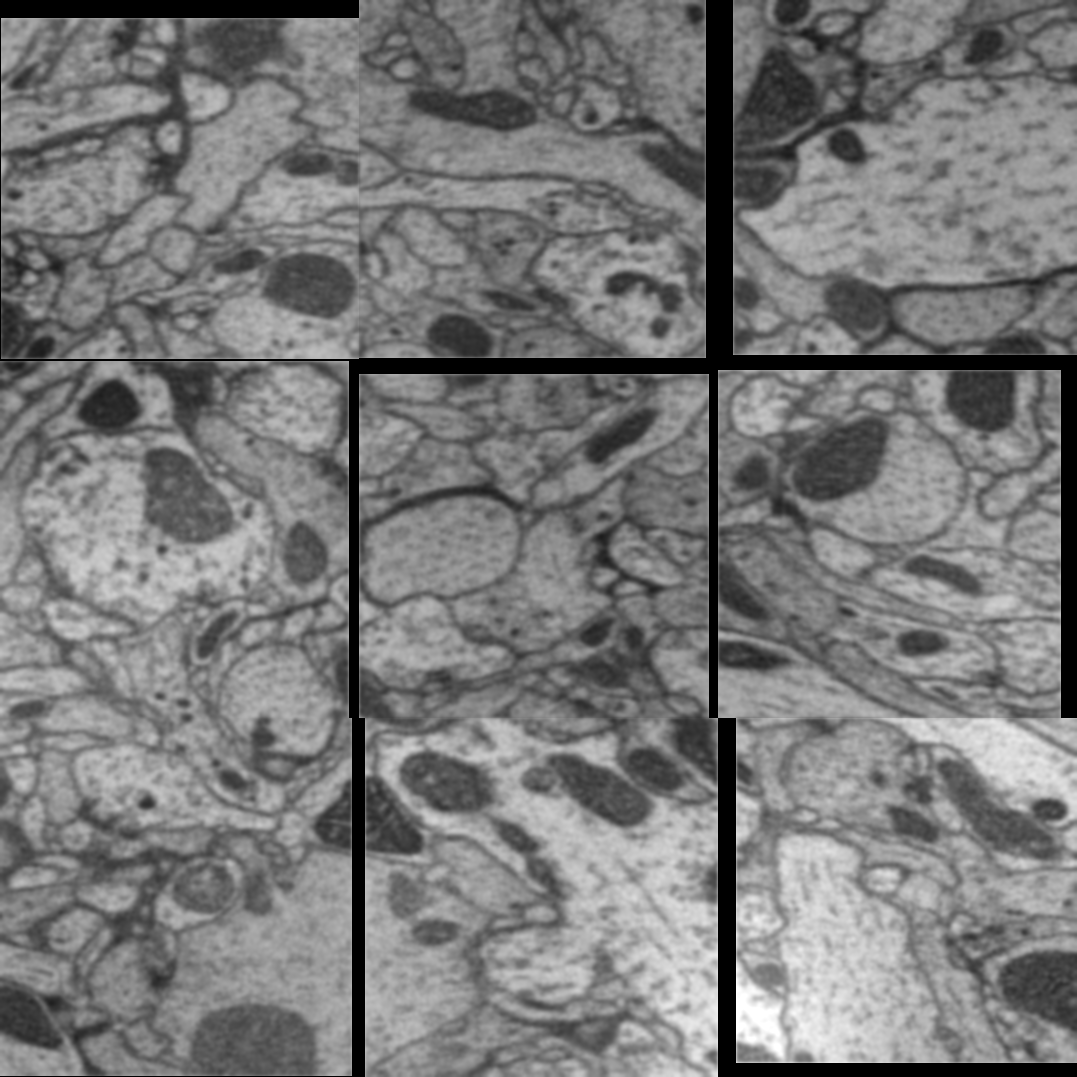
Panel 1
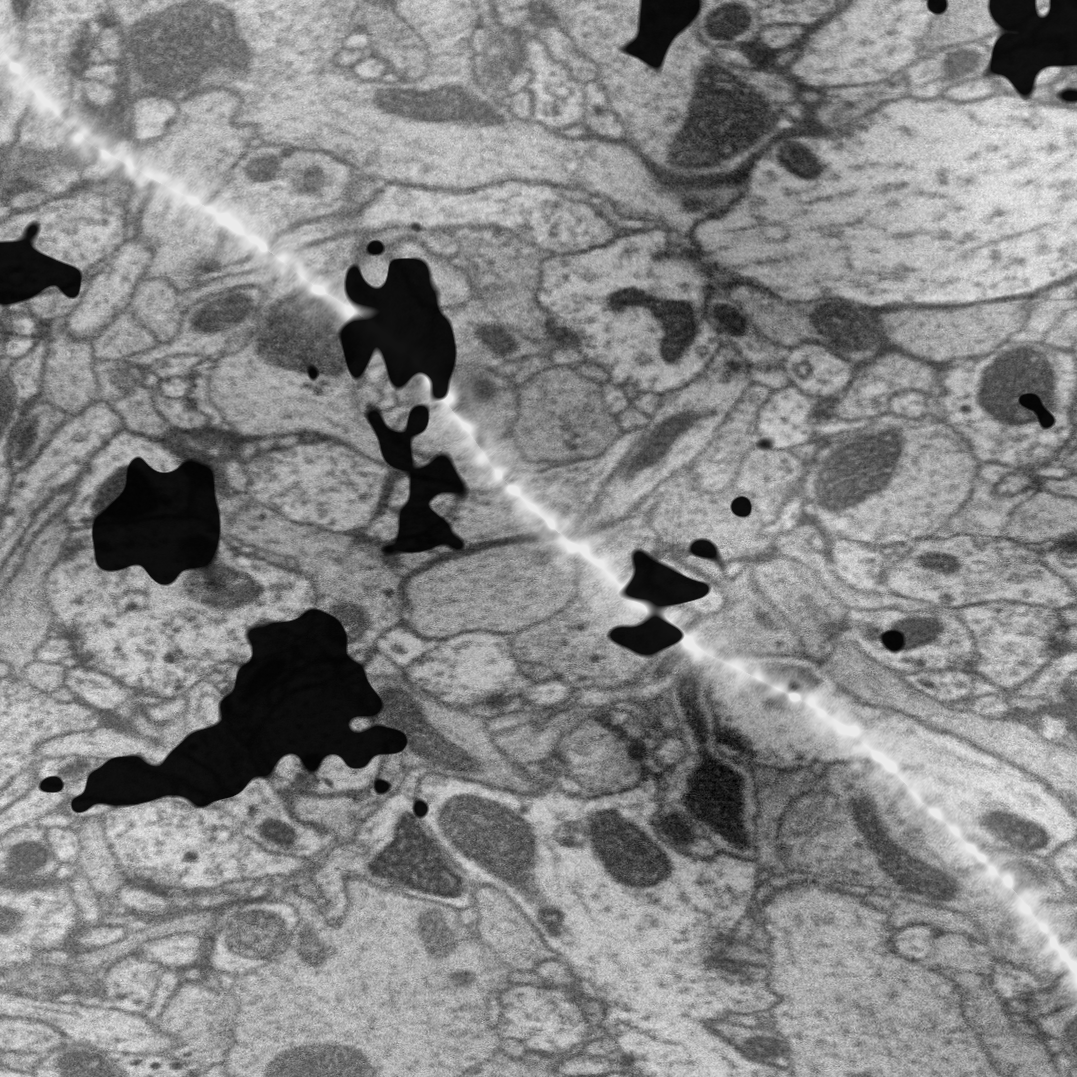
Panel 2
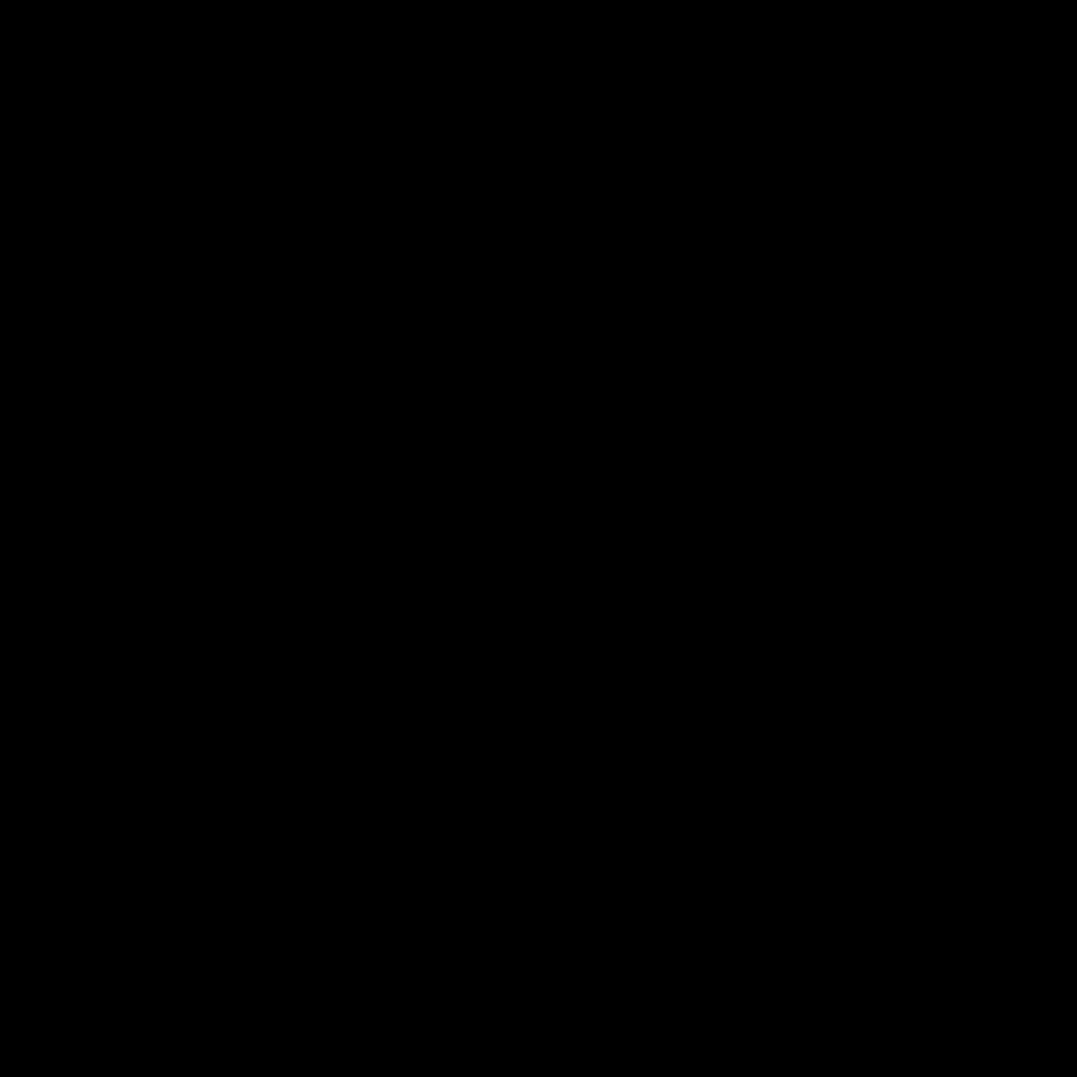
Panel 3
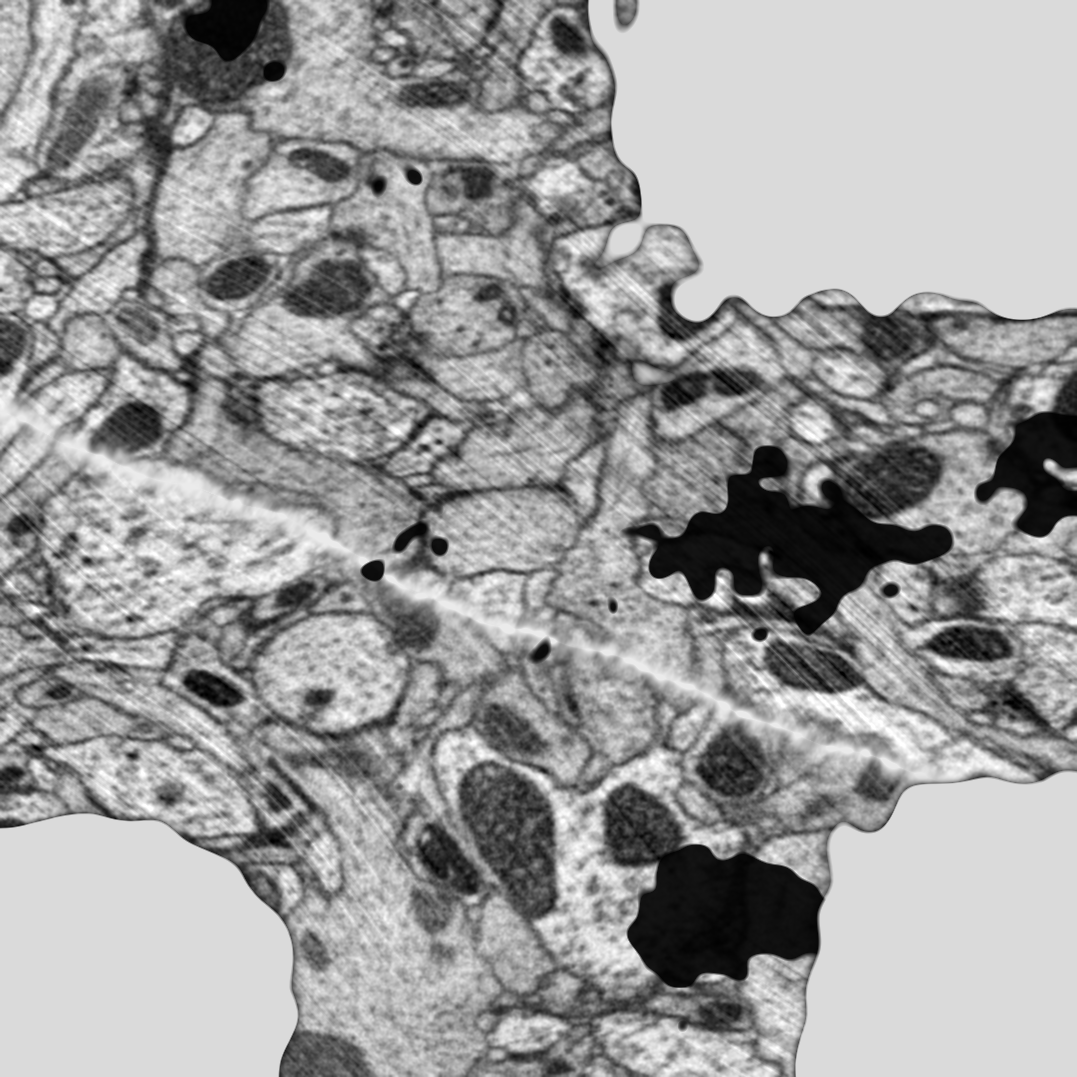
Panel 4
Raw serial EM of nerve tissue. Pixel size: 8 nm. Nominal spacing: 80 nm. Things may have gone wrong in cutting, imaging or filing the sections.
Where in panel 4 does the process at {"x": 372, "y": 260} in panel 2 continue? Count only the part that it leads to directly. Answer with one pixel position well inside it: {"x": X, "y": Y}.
{"x": 389, "y": 210}

